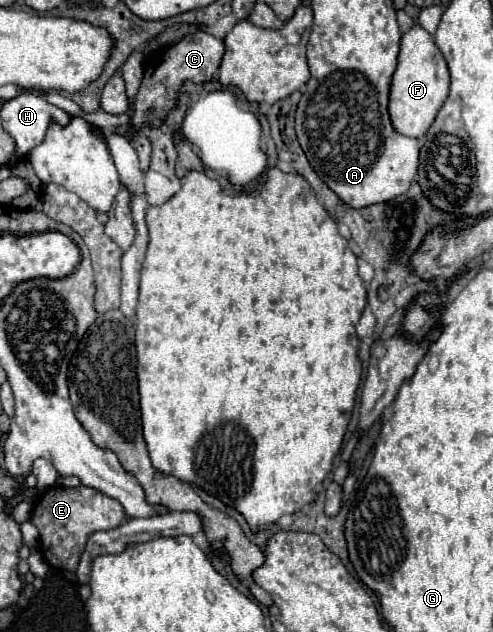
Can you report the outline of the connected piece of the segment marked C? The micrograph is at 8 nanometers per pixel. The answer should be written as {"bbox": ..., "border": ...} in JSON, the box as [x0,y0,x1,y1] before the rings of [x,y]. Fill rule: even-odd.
{"bbox":[130,30,224,128],"border":[[[198,30],[190,36],[184,36],[180,42],[176,42],[170,50],[166,50],[166,54],[162,56],[162,62],[158,62],[154,66],[152,74],[146,74],[142,78],[140,90],[138,90],[134,104],[132,104],[132,122],[130,122],[132,128],[140,128],[142,124],[150,124],[150,120],[146,116],[148,110],[156,110],[152,114],[158,120],[164,120],[166,114],[176,108],[176,102],[178,102],[178,96],[180,96],[184,82],[192,80],[196,84],[204,84],[204,82],[212,80],[214,72],[220,66],[222,56],[224,56],[224,42],[220,38],[214,38],[212,34],[208,34],[204,30]]]}

